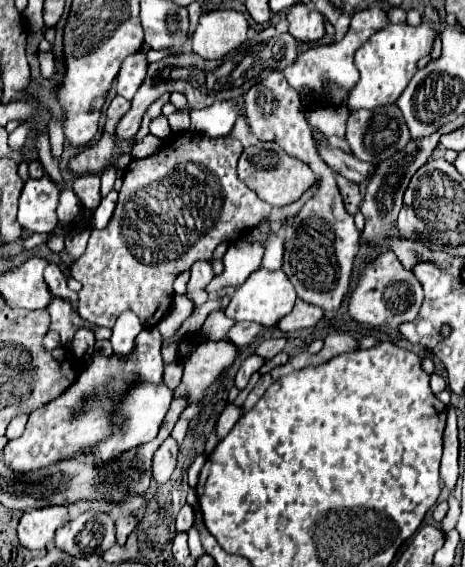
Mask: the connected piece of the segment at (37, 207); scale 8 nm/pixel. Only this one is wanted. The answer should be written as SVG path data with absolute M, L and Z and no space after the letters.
M29 179L21 191L19 205L19 223L31 233L47 233L57 225L55 209L59 205L61 189L49 179Z

